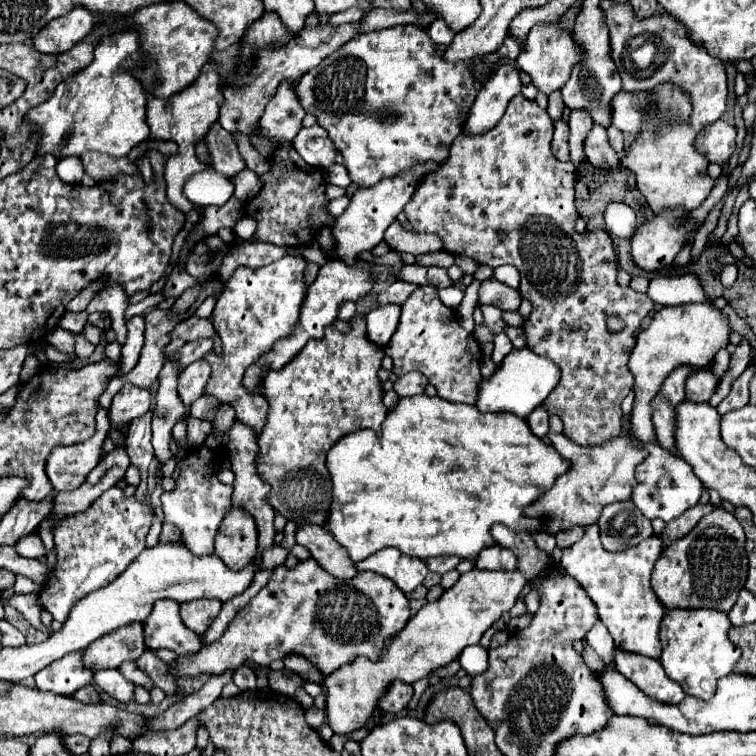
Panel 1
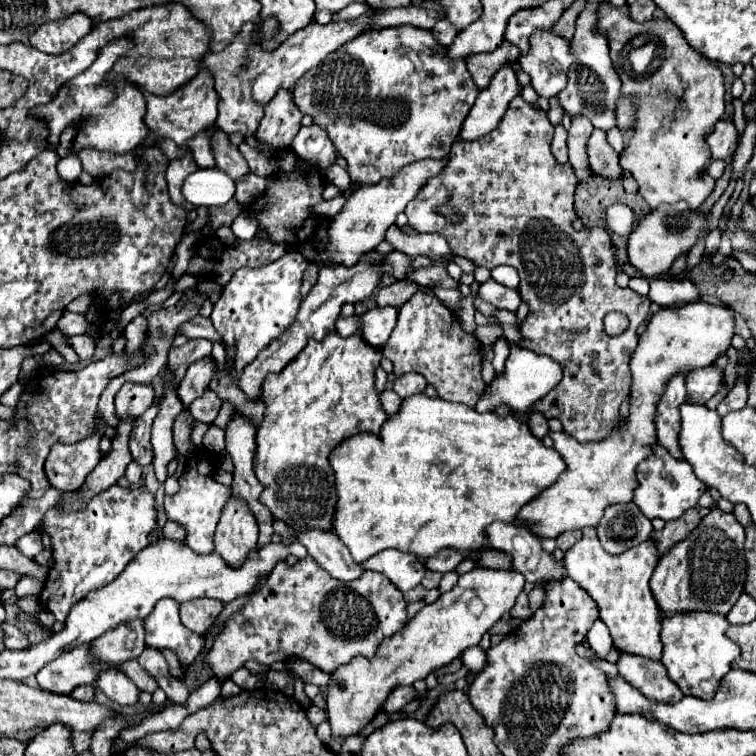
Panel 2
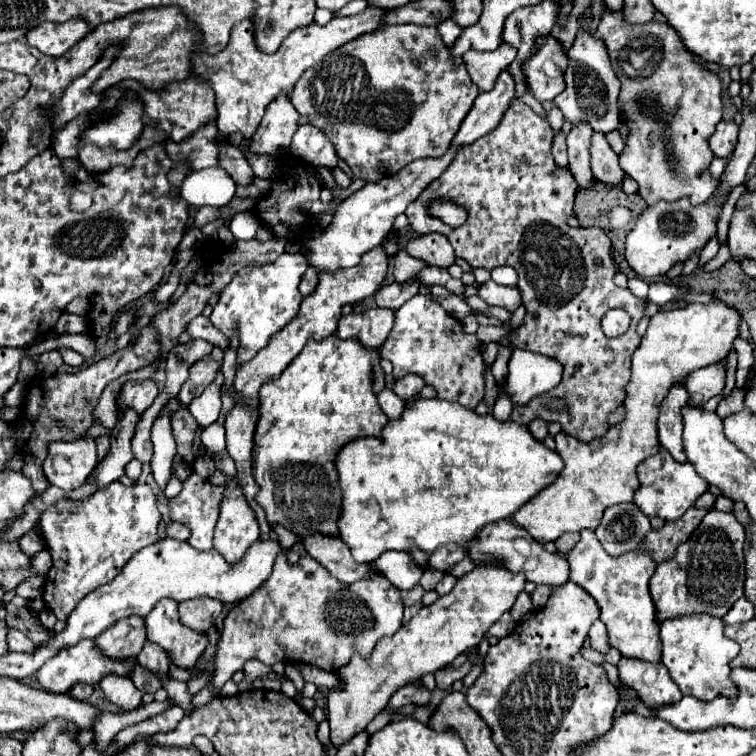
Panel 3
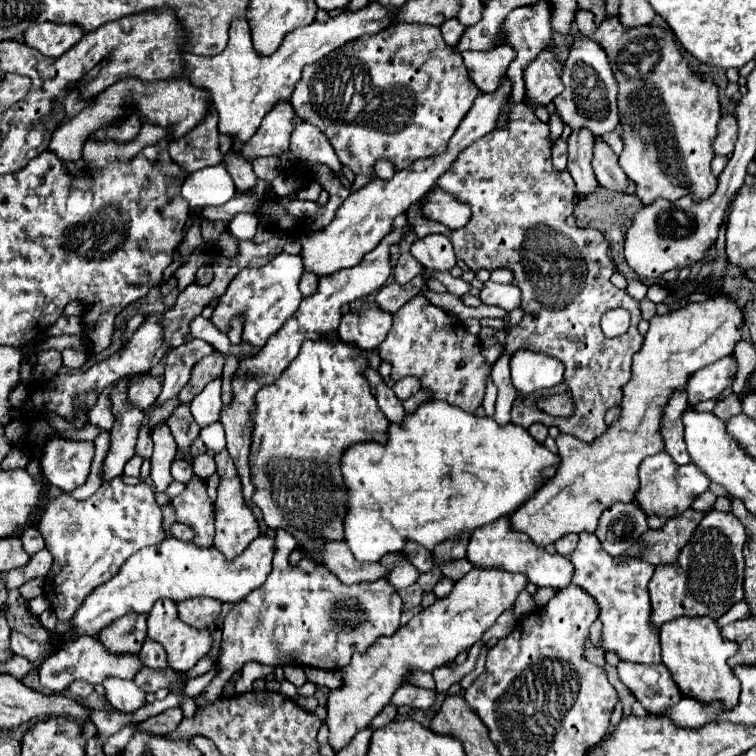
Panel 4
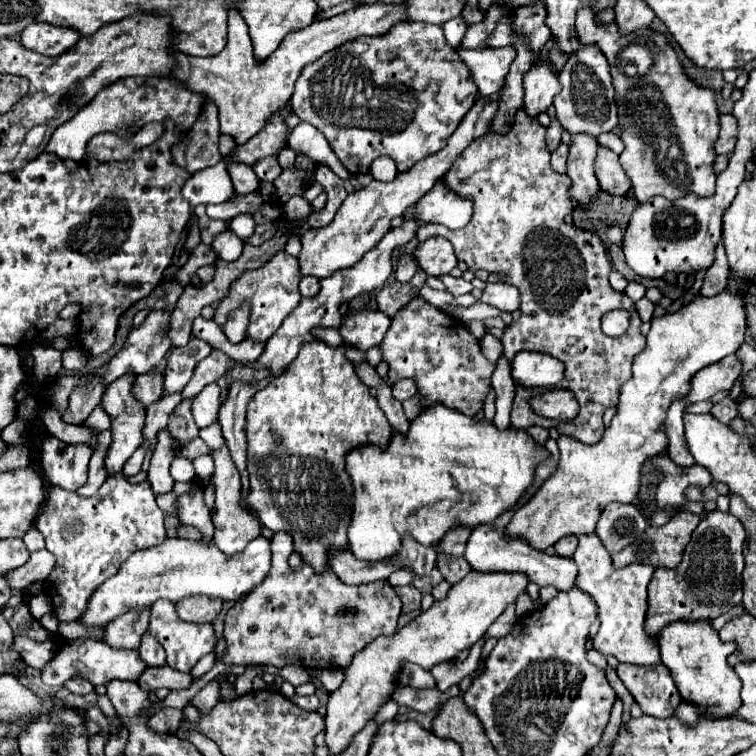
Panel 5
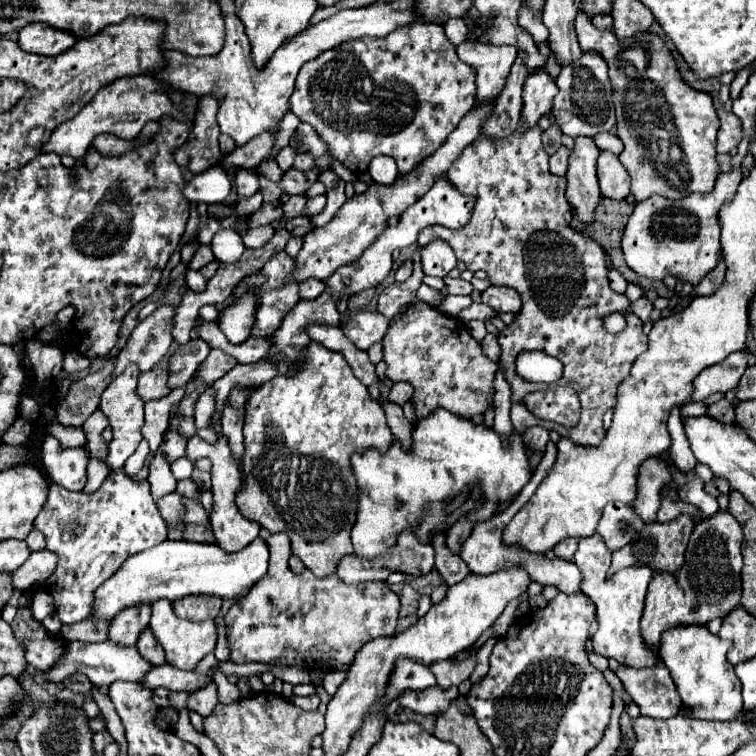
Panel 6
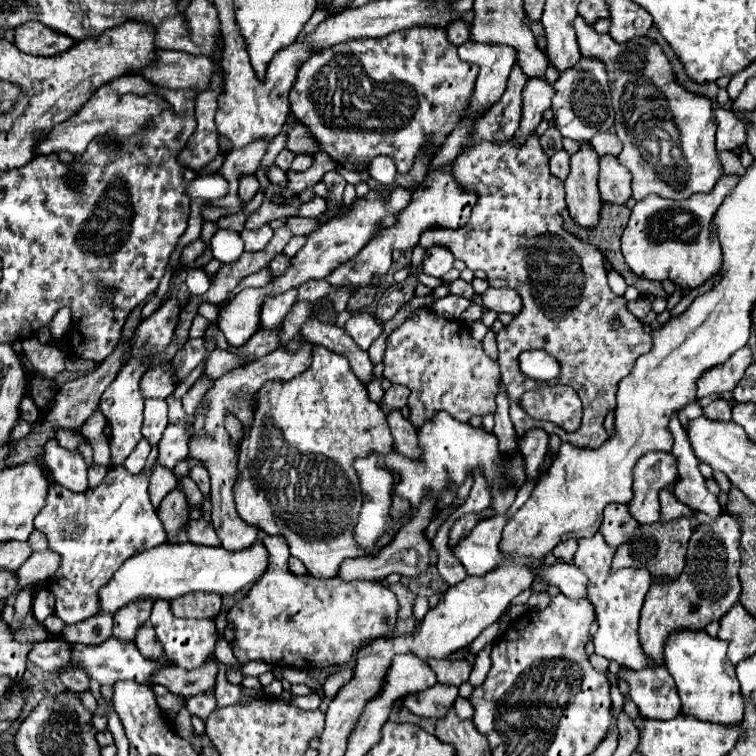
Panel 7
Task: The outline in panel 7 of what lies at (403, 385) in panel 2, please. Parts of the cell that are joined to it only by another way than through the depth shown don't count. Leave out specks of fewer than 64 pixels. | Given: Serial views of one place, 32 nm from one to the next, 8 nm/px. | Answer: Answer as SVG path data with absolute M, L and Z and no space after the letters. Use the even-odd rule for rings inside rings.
M390 386L380 400L382 412L388 414L388 412L394 412L394 410L402 410L408 402L408 392L410 390L406 386Z

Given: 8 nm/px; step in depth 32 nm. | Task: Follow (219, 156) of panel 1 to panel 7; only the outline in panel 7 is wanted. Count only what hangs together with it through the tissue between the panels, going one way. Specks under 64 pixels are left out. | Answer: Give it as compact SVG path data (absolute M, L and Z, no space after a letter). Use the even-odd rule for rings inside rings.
M244 176L244 178L240 180L240 188L238 188L238 196L242 198L242 202L250 202L250 200L252 200L252 198L256 196L258 188L260 188L260 184L258 184L256 176Z

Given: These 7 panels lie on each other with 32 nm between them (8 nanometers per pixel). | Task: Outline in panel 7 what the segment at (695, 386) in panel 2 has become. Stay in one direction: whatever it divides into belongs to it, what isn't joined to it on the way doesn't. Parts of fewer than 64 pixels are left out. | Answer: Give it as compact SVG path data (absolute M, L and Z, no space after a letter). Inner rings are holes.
M750 346L738 350L726 364L720 364L706 372L698 380L698 398L708 396L708 394L720 394L732 390L744 376L746 368L754 362Z

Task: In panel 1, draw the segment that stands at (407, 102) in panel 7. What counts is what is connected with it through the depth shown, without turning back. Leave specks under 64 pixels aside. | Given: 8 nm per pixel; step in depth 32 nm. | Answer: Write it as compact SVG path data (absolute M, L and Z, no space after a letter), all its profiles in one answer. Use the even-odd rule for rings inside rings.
M392 26L376 32L358 34L342 48L332 52L316 68L308 70L296 82L296 96L304 112L314 114L316 122L328 132L336 150L346 162L350 180L356 186L374 186L382 178L400 174L404 168L422 162L444 162L448 160L450 146L454 138L462 132L468 112L476 98L474 78L466 64L452 64L438 54L438 46L430 40L424 28L416 26ZM362 90L362 96L356 96ZM356 98L360 98L360 110L356 108ZM342 108L342 110L338 110Z

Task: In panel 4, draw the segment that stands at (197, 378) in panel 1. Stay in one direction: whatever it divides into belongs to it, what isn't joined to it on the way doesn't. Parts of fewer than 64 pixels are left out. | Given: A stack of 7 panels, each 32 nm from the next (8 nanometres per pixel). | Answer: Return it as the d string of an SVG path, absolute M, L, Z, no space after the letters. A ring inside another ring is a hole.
M212 352L210 356L202 358L194 368L192 368L192 378L190 382L182 388L182 392L178 394L182 402L192 402L192 398L196 394L200 394L204 390L204 386L216 378L222 378L222 370L224 370L224 362L226 356L220 352Z

